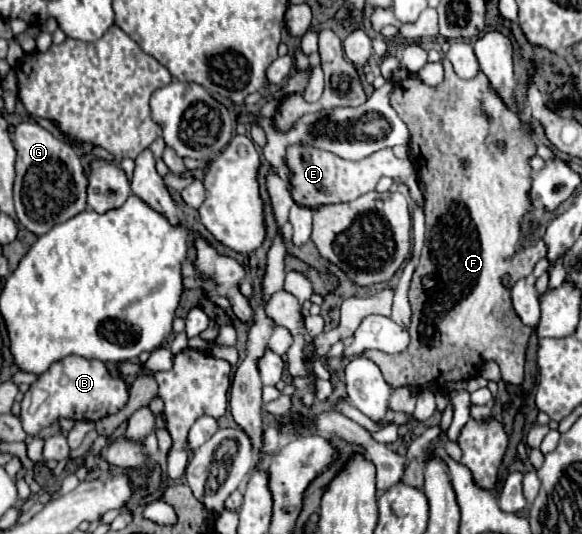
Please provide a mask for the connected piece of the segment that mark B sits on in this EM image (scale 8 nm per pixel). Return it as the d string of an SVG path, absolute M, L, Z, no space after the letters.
M75 355L65 357L63 361L51 365L49 371L39 375L35 387L47 391L47 399L39 405L39 409L35 413L27 411L29 393L21 401L19 417L23 423L23 431L27 435L37 435L43 427L47 427L49 423L53 423L59 417L67 417L67 419L75 419L75 421L99 421L105 415L113 415L113 413L121 411L129 399L127 383L121 377L111 377L105 363L89 361L85 357L75 357Z

